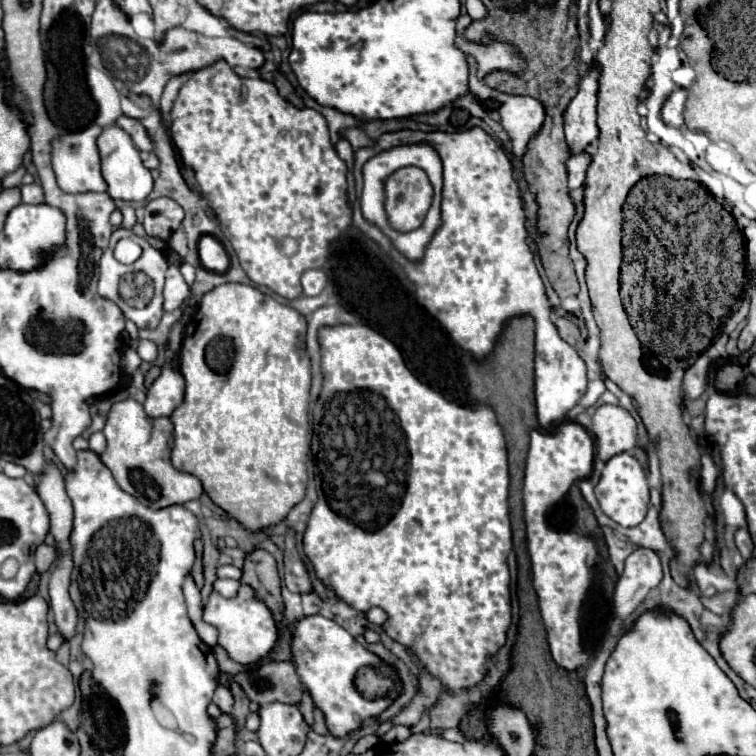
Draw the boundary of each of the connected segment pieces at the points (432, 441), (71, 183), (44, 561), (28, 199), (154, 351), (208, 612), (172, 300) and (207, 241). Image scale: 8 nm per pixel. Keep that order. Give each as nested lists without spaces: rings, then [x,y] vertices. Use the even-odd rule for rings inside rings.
[[[336,324],[322,326],[318,330],[320,354],[322,354],[322,374],[324,384],[314,404],[314,436],[312,436],[312,462],[320,472],[320,492],[318,500],[310,512],[306,532],[302,538],[304,554],[312,562],[318,580],[330,588],[340,600],[352,608],[366,612],[368,608],[382,608],[388,620],[382,630],[396,642],[412,650],[412,654],[424,664],[426,672],[442,682],[448,694],[462,694],[488,676],[488,662],[506,644],[506,632],[512,622],[510,608],[510,572],[508,572],[508,552],[512,548],[512,528],[508,512],[508,456],[502,430],[496,424],[496,416],[488,406],[478,406],[478,410],[468,410],[456,406],[434,392],[430,386],[422,384],[404,364],[400,350],[382,334],[366,324]],[[376,504],[376,510],[364,518],[362,508]]]
[[[90,124],[88,128],[80,130],[80,132],[64,132],[58,138],[52,140],[52,166],[58,178],[58,186],[64,192],[106,192],[108,186],[102,178],[102,160],[100,154],[88,154],[88,150],[98,148],[96,146],[96,136],[100,134],[100,126],[98,124]]]
[[[42,544],[42,546],[36,550],[36,570],[38,570],[38,574],[44,574],[44,572],[52,566],[54,558],[56,558],[54,548],[48,546],[48,544]]]
[[[28,184],[28,186],[22,186],[22,202],[26,204],[42,204],[44,202],[44,192],[38,184]]]
[[[140,340],[140,342],[138,342],[138,354],[140,354],[142,360],[154,362],[156,356],[158,356],[158,348],[156,348],[156,344],[152,344],[150,340]]]
[[[246,584],[240,586],[236,598],[222,598],[218,592],[212,592],[204,606],[202,618],[206,624],[212,624],[218,630],[218,644],[228,652],[234,662],[240,664],[250,664],[264,658],[274,648],[278,638],[270,610],[260,600],[256,600],[254,590]]]
[[[170,266],[166,274],[166,288],[164,288],[164,310],[176,310],[188,298],[190,288],[180,274],[178,266]]]
[[[202,236],[198,242],[200,264],[212,272],[226,272],[230,265],[229,256],[224,246],[214,236]]]

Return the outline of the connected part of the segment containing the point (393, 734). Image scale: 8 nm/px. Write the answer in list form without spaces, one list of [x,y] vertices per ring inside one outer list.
[[[394,726],[386,736],[382,736],[382,740],[386,742],[404,742],[410,736],[410,726]]]

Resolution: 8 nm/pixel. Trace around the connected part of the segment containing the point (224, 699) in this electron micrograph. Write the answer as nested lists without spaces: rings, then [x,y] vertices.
[[[218,684],[216,692],[214,692],[214,704],[222,710],[222,712],[232,712],[232,704],[234,704],[234,698],[230,694],[230,690],[222,684]]]

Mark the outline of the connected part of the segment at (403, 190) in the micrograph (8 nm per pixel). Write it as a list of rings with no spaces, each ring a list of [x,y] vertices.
[[[406,166],[384,182],[386,216],[398,232],[416,230],[432,204],[432,184],[422,168]]]

